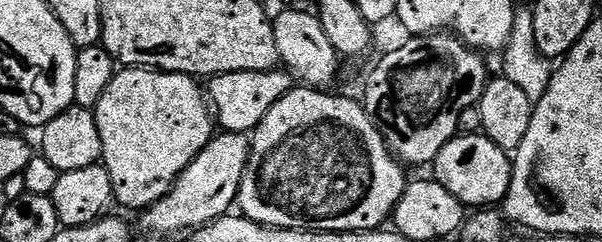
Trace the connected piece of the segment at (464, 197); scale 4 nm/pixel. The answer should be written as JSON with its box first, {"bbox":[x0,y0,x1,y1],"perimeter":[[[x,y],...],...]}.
{"bbox":[431,133,513,207],"perimeter":[[[467,133],[452,137],[439,151],[439,155],[433,160],[431,166],[432,180],[438,181],[455,199],[459,199],[466,207],[497,207],[504,202],[507,191],[513,188],[513,161],[510,154],[504,149],[500,149],[491,139],[481,133]]]}

